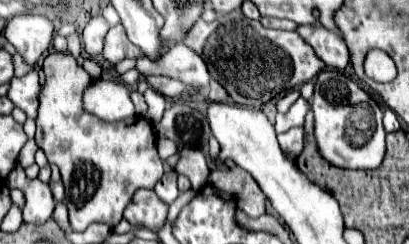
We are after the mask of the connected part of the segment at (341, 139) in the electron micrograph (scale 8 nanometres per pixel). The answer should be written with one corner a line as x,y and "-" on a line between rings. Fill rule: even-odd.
322,71
316,77
312,97
314,135
320,155
340,169
378,169
386,153
386,131
382,129
382,109
340,71

